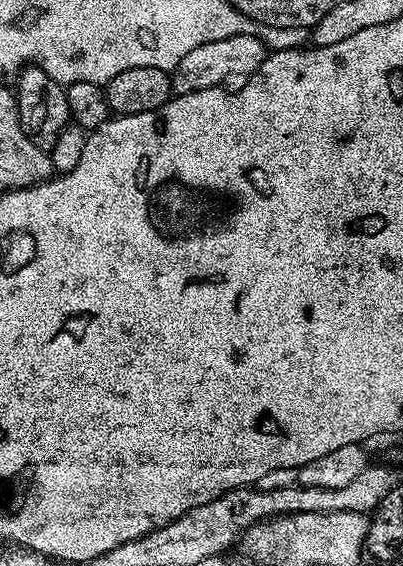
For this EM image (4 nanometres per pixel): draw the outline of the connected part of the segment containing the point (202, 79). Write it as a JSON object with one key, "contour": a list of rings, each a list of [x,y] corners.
{"contour":[[[254,33],[229,36],[225,40],[213,40],[209,44],[197,44],[193,52],[181,56],[175,69],[170,71],[171,89],[175,94],[188,94],[194,90],[208,90],[214,86],[220,88],[238,88],[247,83],[248,78],[261,68],[263,59],[269,50],[262,37],[255,38]]]}

